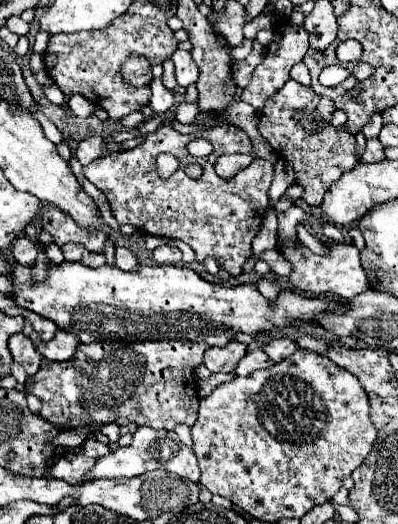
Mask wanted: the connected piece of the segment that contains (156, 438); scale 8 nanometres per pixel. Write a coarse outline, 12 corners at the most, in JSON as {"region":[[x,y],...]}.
{"region":[[138,427],[132,445],[100,457],[92,479],[150,469],[198,481],[196,455],[174,431]]}

